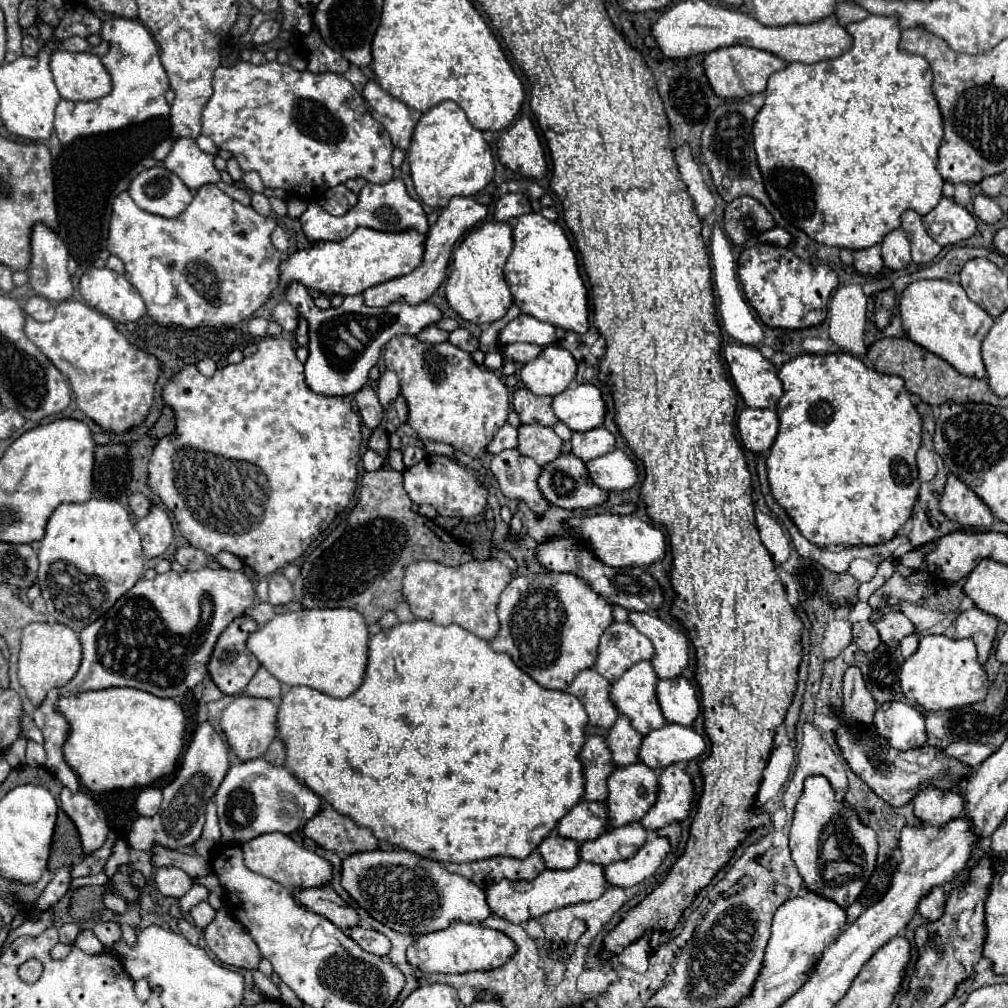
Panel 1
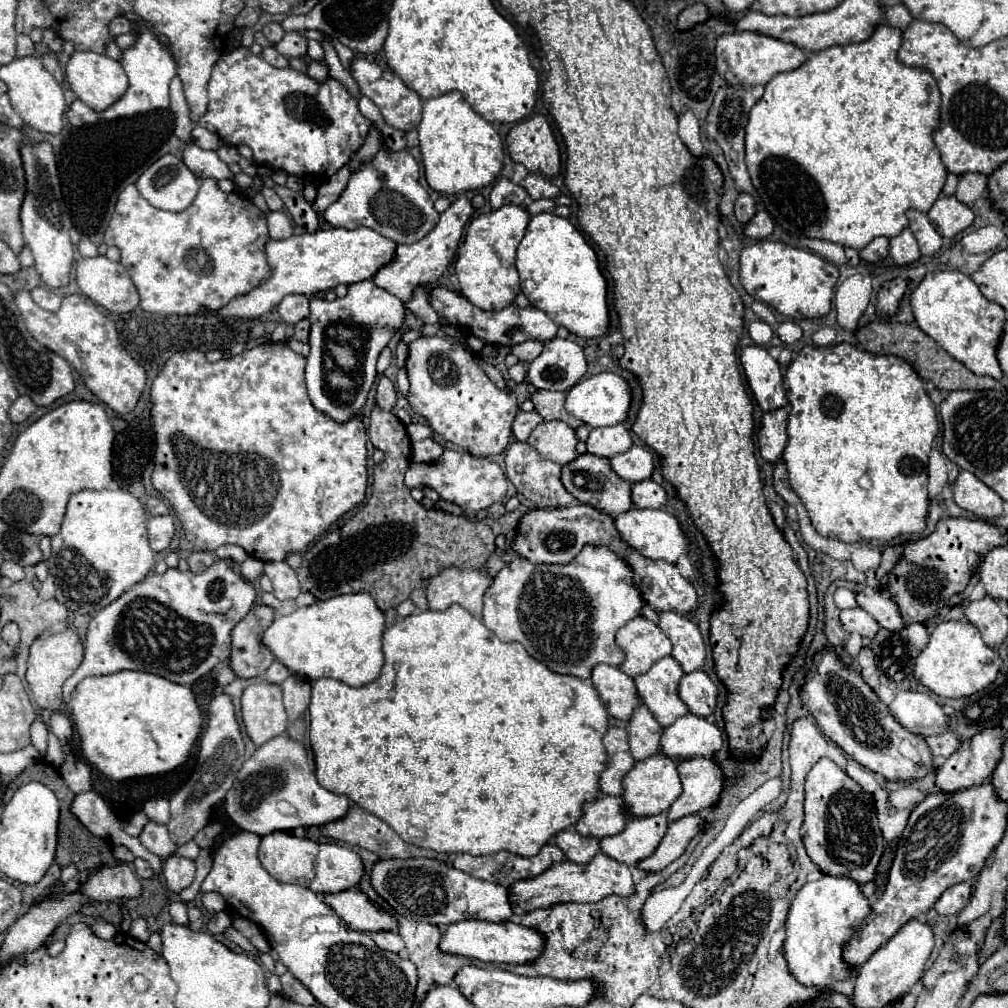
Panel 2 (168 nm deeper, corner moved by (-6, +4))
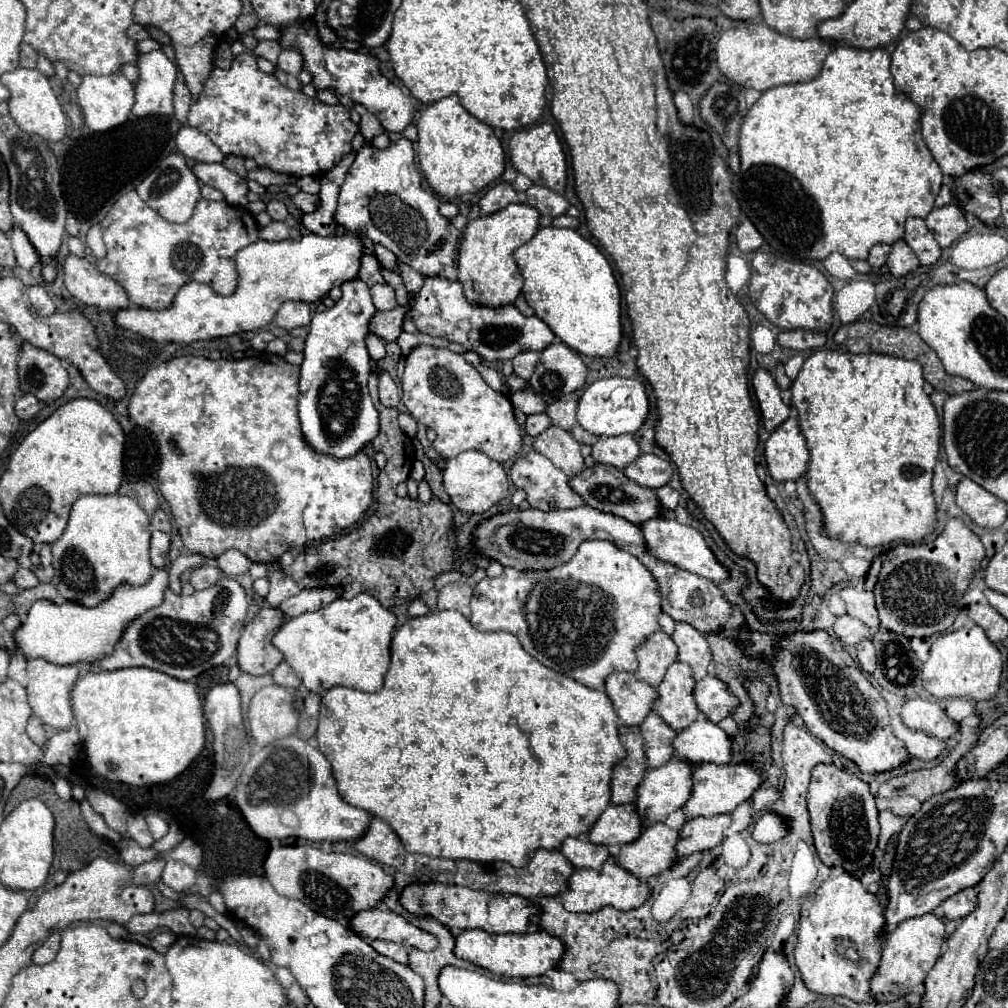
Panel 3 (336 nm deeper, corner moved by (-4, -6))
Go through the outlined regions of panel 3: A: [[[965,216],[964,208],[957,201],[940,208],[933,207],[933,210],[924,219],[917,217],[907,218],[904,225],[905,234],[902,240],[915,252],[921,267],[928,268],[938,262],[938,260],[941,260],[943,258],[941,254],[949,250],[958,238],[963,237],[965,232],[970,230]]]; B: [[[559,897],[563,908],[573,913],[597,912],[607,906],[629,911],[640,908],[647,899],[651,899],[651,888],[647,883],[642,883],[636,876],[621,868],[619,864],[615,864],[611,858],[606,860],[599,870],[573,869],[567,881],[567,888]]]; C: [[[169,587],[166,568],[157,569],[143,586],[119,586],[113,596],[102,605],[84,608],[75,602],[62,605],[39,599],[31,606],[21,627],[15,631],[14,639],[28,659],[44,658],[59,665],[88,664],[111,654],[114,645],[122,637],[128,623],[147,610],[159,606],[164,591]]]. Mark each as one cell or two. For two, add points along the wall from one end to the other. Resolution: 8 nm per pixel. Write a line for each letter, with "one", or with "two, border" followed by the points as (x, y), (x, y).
A: two, border (924, 219), (925, 225), (936, 243), (944, 250)
B: one
C: one

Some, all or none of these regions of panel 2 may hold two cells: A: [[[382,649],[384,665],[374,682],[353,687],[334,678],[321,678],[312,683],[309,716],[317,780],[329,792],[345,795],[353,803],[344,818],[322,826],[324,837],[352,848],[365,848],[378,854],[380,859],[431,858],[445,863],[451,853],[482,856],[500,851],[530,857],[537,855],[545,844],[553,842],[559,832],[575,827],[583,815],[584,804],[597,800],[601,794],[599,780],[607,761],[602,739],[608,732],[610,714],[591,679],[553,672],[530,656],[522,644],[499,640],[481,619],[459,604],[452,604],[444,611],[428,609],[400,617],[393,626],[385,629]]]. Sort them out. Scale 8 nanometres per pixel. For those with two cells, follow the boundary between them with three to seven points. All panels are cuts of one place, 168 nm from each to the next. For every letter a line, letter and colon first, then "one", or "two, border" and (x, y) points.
A: two, border (353, 804), (380, 817), (405, 841), (413, 845), (429, 847), (448, 854)

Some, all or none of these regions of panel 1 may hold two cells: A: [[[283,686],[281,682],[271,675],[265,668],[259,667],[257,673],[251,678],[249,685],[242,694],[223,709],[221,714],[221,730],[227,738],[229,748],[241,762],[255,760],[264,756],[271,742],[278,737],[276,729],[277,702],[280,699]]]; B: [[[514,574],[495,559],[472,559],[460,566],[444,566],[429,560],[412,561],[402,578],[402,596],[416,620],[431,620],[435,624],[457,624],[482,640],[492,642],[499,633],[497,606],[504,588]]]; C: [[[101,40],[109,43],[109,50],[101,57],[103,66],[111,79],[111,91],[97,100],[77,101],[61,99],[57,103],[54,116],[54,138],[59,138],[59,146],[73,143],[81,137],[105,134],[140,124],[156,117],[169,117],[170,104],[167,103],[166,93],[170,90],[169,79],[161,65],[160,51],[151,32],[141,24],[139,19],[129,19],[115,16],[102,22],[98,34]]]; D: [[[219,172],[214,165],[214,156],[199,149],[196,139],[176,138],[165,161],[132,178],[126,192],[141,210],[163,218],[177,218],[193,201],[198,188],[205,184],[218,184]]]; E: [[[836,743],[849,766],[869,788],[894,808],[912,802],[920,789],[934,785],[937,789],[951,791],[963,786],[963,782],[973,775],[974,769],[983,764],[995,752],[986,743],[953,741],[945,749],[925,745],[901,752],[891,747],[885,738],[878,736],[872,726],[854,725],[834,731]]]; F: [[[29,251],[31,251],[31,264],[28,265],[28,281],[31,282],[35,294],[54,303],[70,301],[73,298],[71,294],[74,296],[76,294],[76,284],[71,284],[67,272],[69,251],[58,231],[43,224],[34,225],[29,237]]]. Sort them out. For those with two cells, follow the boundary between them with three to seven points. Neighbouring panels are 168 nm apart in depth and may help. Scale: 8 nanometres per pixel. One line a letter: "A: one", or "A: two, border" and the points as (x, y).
A: two, border (247, 696), (267, 697), (275, 701)
B: one
C: one
D: two, border (161, 164), (172, 171), (193, 192)
E: two, border (941, 751), (960, 759), (973, 769)
F: one

